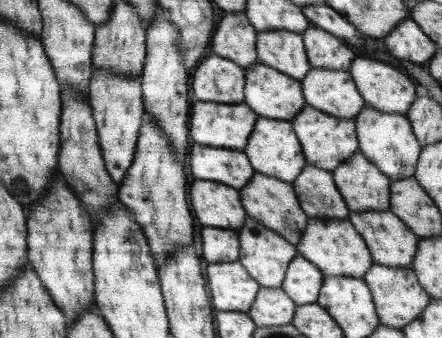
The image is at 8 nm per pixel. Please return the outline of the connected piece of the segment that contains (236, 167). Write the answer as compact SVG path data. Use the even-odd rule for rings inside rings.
M190 142L187 161L194 179L221 182L235 190L243 188L254 173L243 151L233 152L196 142Z

